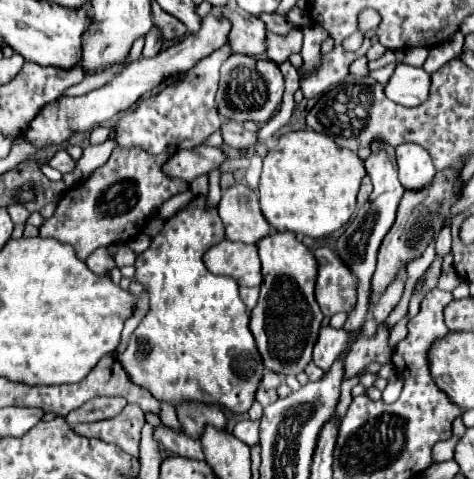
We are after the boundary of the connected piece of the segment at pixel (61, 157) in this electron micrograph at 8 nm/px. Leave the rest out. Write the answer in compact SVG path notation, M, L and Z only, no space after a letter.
M62 149L62 151L58 151L58 153L50 159L50 165L52 165L54 169L58 169L60 173L68 173L68 171L72 171L72 169L76 167L76 161Z

